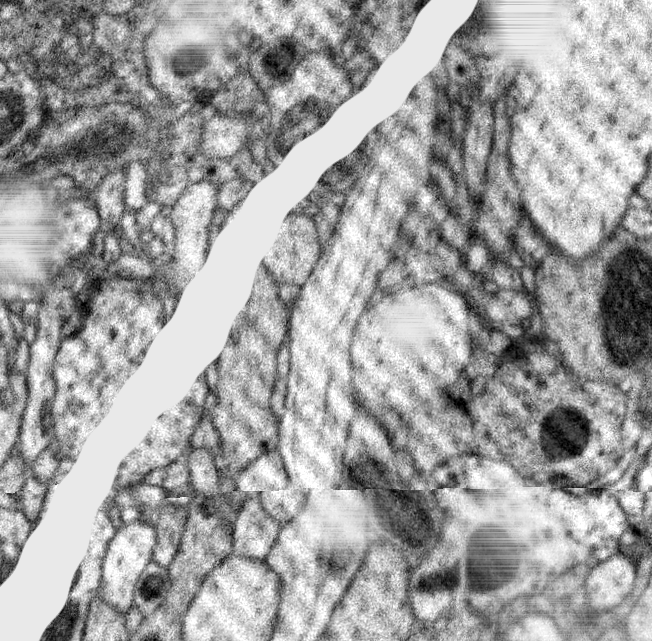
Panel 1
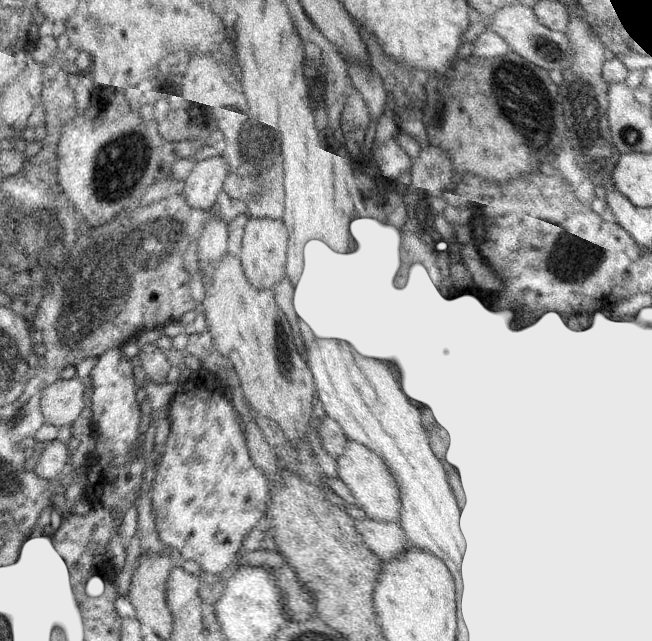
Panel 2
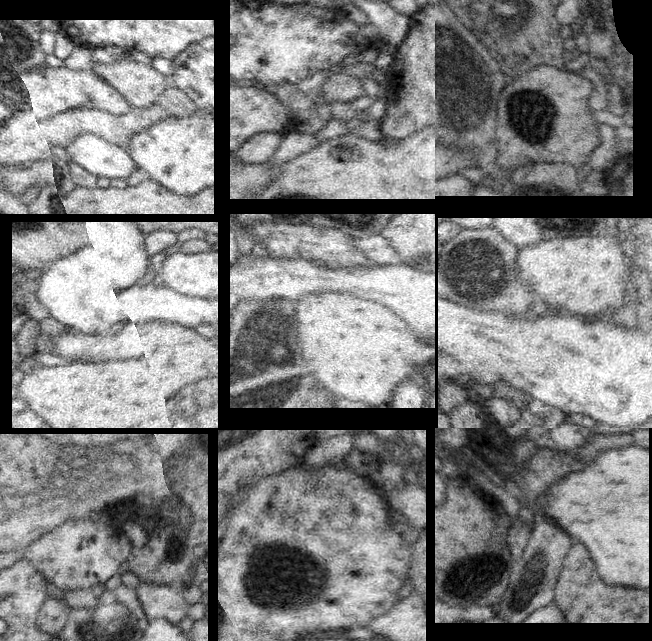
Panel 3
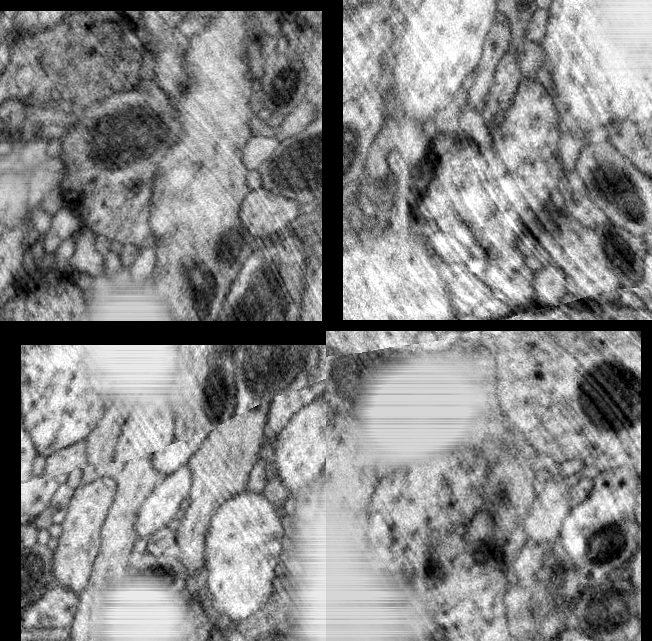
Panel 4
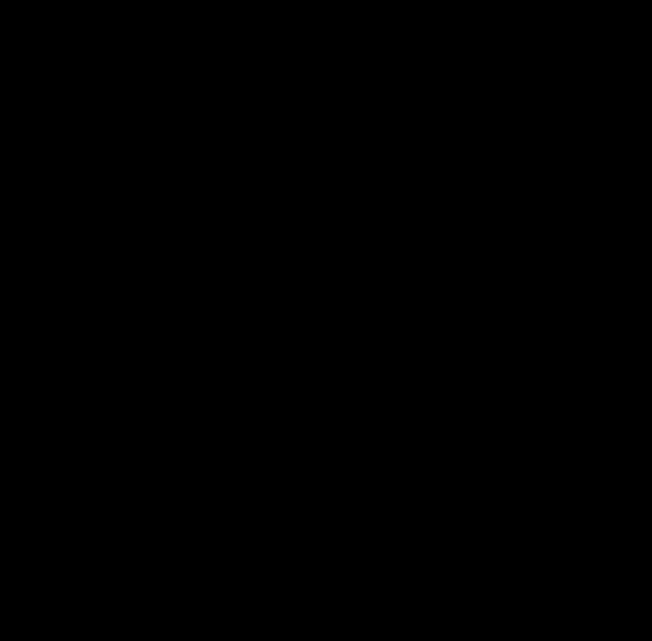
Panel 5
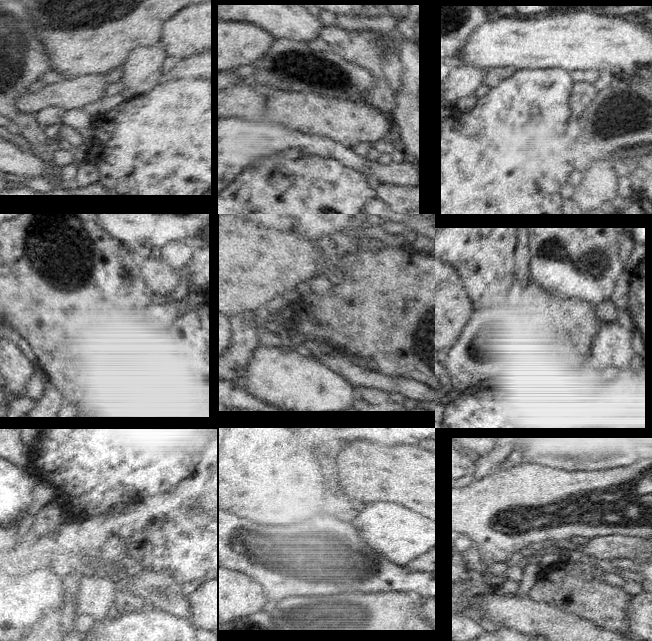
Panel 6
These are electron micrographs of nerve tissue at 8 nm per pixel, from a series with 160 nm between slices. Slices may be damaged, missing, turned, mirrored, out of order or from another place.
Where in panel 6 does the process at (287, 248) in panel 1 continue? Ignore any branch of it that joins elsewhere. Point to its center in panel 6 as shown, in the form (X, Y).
(231, 596)

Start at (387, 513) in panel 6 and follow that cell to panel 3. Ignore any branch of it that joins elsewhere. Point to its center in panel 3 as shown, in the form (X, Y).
(210, 274)

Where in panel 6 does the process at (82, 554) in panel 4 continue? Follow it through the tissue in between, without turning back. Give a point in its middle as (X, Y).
(349, 121)

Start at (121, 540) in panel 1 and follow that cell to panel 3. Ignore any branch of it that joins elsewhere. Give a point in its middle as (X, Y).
(95, 156)

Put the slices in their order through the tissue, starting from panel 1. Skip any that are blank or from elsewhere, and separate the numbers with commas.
1, 2, 3, 4, 6

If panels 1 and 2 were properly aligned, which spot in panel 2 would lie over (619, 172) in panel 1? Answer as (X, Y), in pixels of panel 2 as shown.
(454, 14)

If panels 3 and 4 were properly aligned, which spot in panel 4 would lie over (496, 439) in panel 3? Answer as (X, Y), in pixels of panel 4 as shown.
(491, 197)

